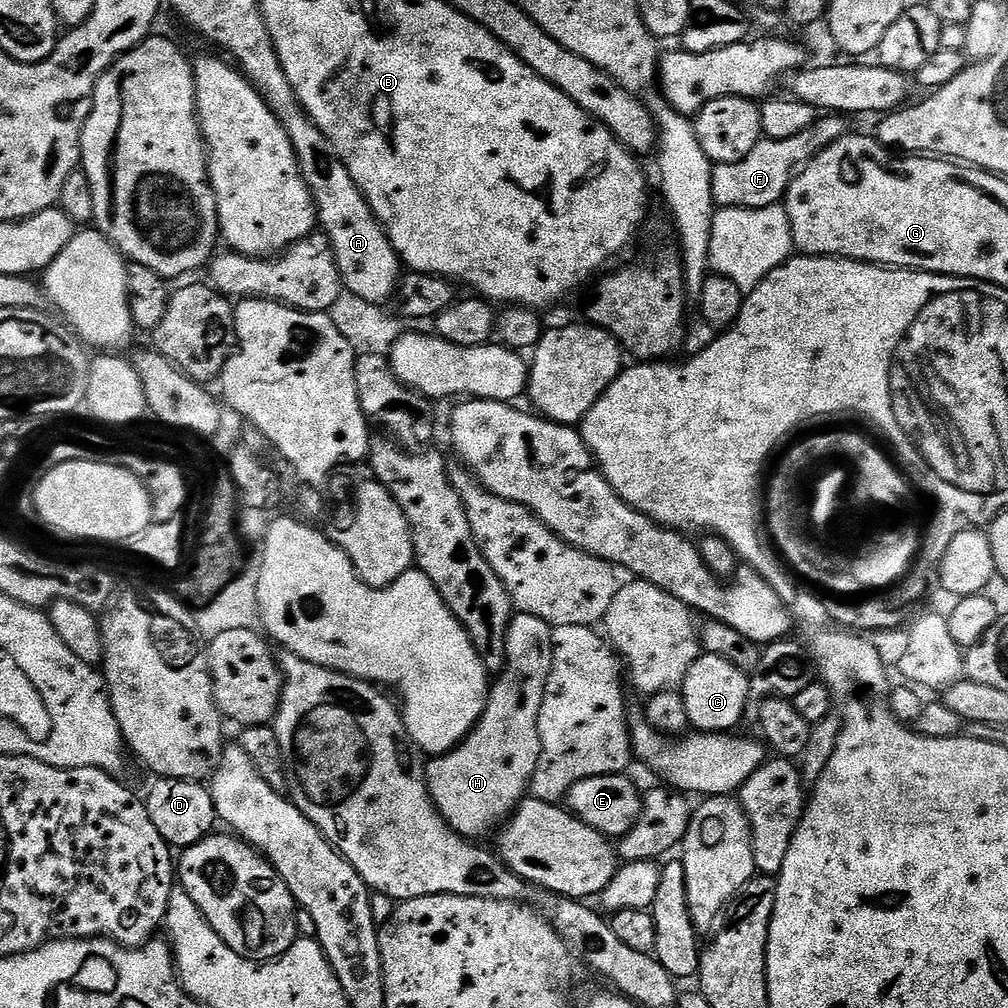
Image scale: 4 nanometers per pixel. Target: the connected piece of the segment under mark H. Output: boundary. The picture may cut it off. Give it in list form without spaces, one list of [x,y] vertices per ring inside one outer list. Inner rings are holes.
[[[516,612],[513,615],[506,630],[504,668],[491,685],[482,718],[458,747],[427,761],[428,792],[440,816],[459,836],[480,838],[476,836],[484,836],[492,831],[495,833],[515,812],[517,804],[525,799],[529,791],[540,757],[538,714],[542,710],[546,682],[552,673],[552,629],[553,625],[542,618],[534,618],[534,614]]]

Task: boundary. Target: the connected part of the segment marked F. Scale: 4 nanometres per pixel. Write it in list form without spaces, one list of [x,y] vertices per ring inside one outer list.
[[[840,114],[821,115],[802,134],[785,140],[762,138],[742,158],[742,162],[717,164],[712,170],[712,189],[717,208],[765,208],[780,204],[788,195],[788,188],[799,169],[809,164],[822,150],[826,150],[843,136],[849,135],[849,121]]]

